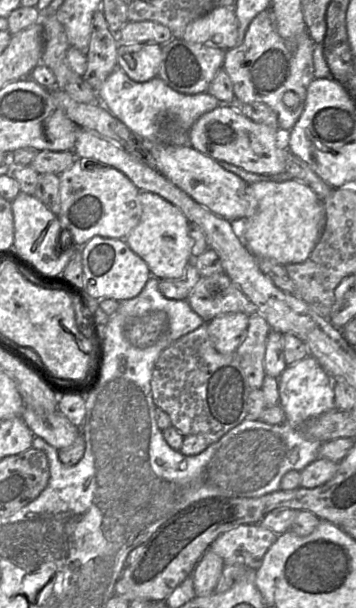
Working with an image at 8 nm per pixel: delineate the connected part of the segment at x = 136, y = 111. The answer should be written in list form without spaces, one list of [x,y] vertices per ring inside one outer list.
[[[119,67],[108,76],[96,93],[99,98],[96,104],[102,104],[144,143],[161,143],[171,146],[190,146],[189,131],[193,124],[203,114],[214,110],[220,105],[220,102],[207,92],[183,94],[171,89],[159,77],[143,83],[134,82]]]

